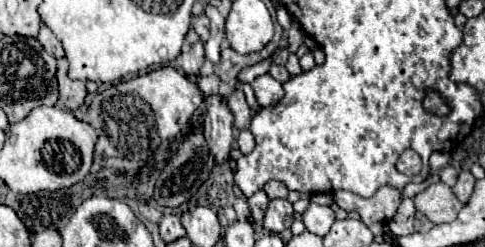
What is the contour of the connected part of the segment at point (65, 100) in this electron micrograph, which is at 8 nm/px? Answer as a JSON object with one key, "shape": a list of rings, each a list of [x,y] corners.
{"shape":[[[57,59],[57,81],[59,81],[59,103],[67,109],[77,109],[83,105],[87,95],[83,81],[73,81],[67,77],[67,59]]]}

